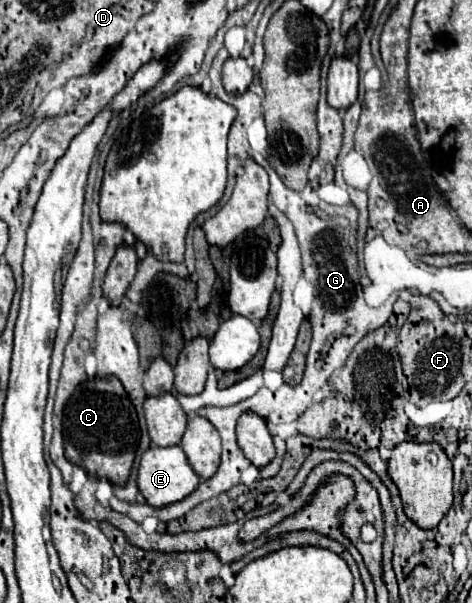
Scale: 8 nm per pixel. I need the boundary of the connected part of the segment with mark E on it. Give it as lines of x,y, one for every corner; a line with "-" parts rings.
180,445
174,447
150,447
140,461
138,469
138,489
150,507
166,507
168,503
178,503
186,499
200,485
200,477
192,471

